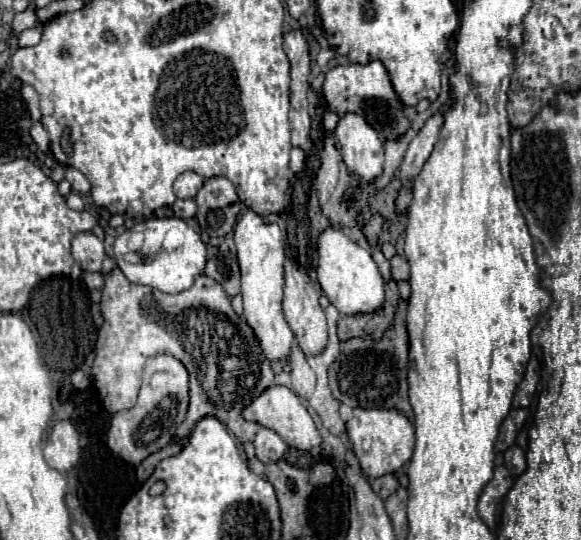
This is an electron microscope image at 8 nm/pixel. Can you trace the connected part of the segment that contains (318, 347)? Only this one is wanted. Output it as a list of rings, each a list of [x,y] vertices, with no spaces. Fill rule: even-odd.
[[[288,260],[286,262],[286,284],[284,284],[284,316],[288,326],[292,328],[298,346],[306,356],[318,356],[318,352],[324,352],[328,344],[328,330],[326,330],[326,318],[324,310],[318,304],[318,292],[308,278],[306,272],[298,270],[298,266]]]

